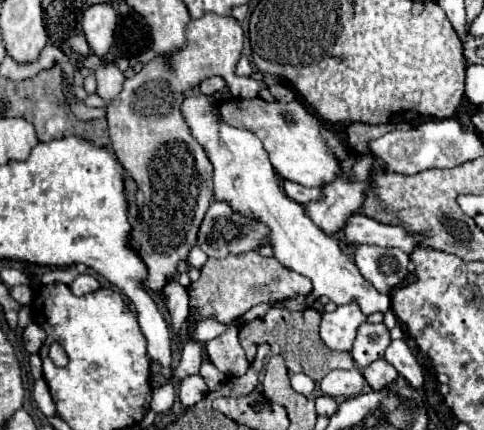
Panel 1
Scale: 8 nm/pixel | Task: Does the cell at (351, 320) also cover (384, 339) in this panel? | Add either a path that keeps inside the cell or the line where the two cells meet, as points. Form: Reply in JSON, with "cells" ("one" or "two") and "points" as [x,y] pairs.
{"cells":"two","points":[[350,353],[360,326],[367,321]]}

